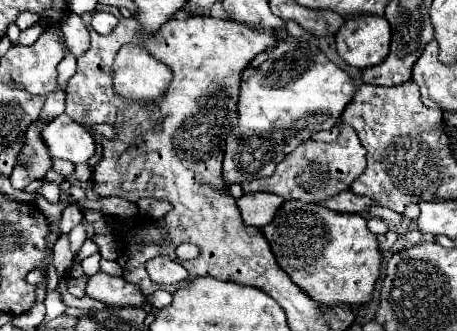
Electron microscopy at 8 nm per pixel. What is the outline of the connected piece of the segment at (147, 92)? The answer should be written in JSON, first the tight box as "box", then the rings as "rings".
{"box":[115,46,171,100],"rings":[[[123,46],[115,58],[115,92],[129,100],[157,100],[171,82],[171,70],[141,46]]]}

